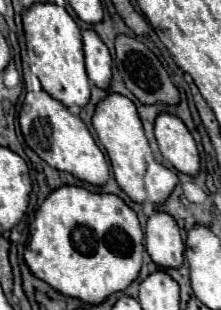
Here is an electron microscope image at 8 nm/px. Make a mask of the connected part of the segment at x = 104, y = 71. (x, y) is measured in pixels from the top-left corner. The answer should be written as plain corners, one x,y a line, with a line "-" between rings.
87,29
83,31
83,49
85,49
85,67
89,79
97,87
107,89
111,79
111,55
107,45
93,29

